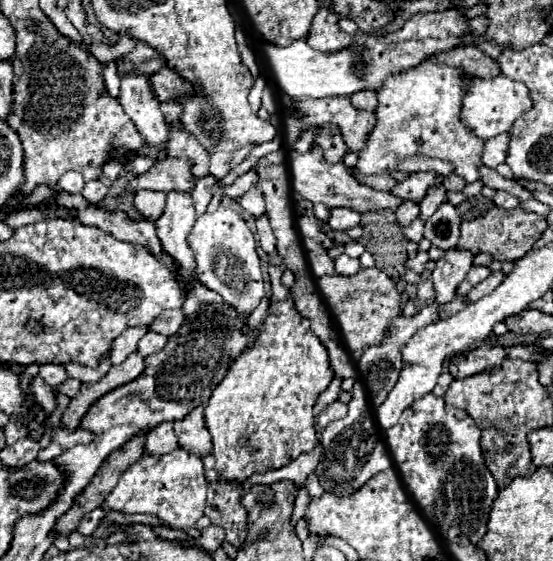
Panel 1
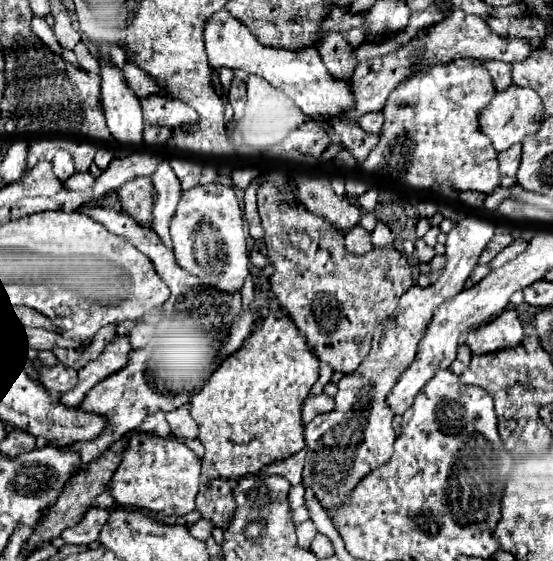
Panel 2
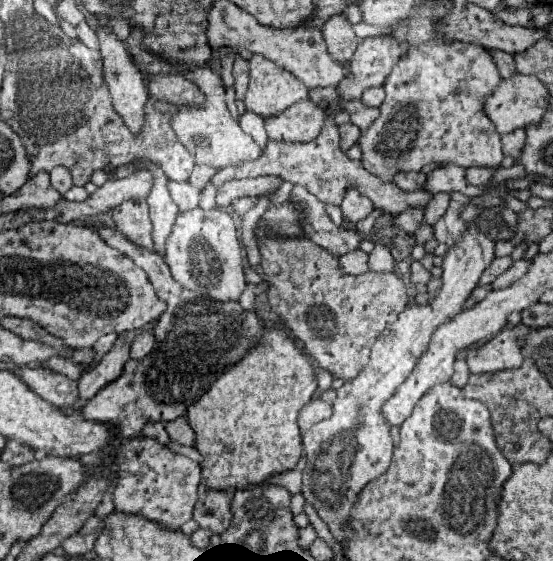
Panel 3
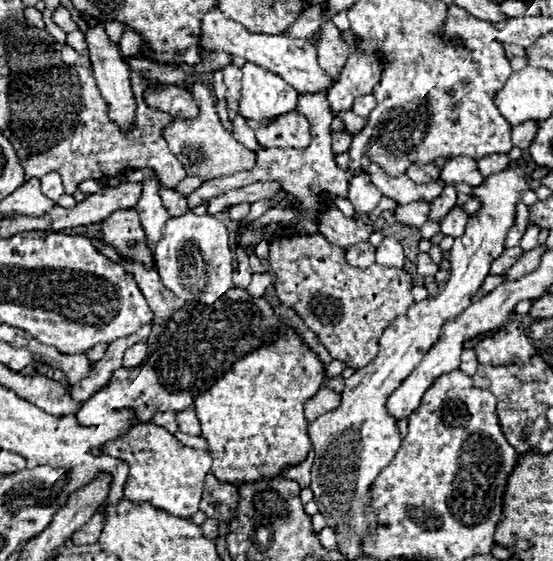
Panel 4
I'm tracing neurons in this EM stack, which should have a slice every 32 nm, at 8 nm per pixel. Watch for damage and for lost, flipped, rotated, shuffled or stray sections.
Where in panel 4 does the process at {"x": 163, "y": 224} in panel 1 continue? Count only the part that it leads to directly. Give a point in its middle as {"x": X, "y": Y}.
{"x": 154, "y": 215}

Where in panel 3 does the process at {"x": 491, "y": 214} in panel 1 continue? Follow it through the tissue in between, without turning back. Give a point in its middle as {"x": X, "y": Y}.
{"x": 534, "y": 225}

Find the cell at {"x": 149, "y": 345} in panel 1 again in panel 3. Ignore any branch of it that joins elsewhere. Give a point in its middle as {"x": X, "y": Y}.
{"x": 143, "y": 345}

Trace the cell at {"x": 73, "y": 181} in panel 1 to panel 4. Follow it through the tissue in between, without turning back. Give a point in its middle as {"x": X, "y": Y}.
{"x": 52, "y": 185}

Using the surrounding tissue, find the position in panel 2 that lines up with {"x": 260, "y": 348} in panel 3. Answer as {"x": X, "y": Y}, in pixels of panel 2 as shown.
{"x": 261, "y": 339}

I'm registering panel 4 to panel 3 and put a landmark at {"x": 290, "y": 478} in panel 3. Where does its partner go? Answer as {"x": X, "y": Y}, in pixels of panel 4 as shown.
{"x": 298, "y": 469}

